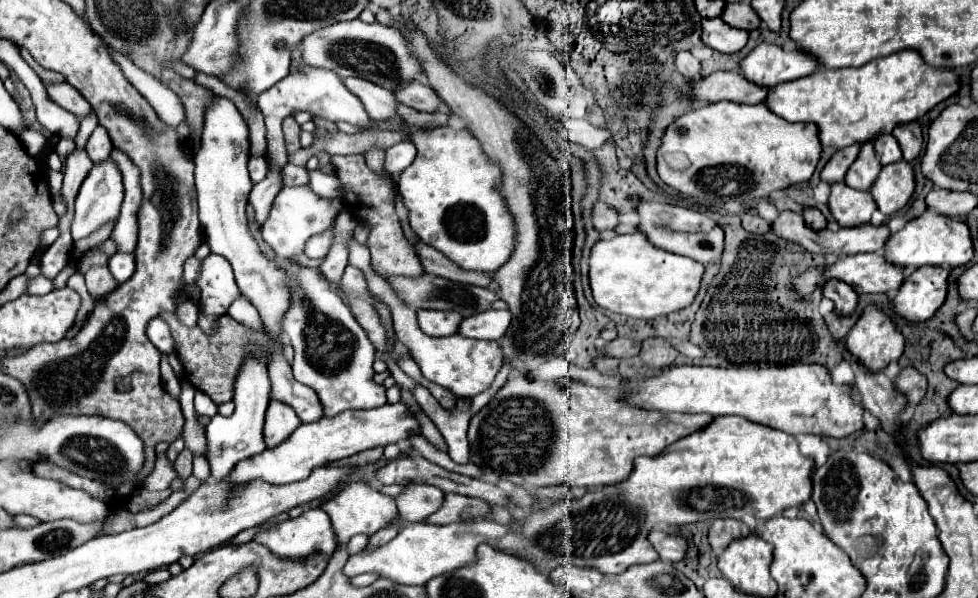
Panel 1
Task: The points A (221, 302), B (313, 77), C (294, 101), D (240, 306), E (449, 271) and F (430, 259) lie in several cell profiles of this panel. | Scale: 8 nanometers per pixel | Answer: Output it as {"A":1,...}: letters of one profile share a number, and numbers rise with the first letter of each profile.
{"A":1,"B":2,"C":2,"D":3,"E":4,"F":4}

